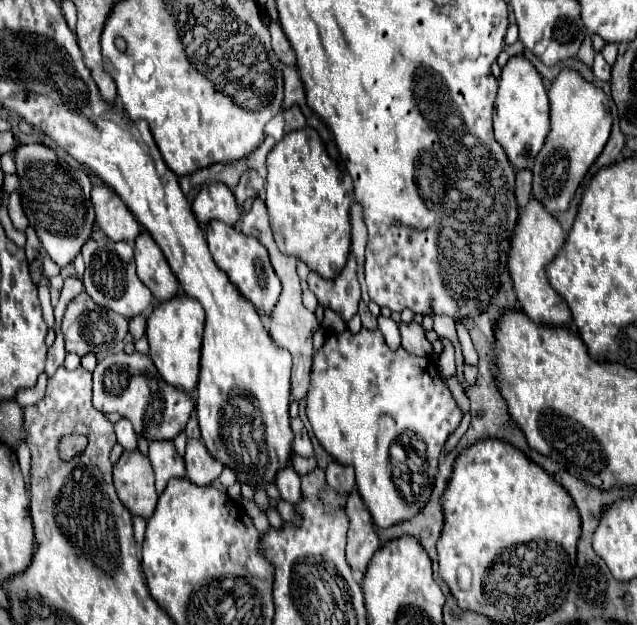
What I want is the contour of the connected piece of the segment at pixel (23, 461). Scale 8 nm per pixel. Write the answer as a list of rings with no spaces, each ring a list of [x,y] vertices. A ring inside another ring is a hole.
[[[18,446],[16,454],[18,454],[18,464],[20,464],[20,470],[22,470],[24,482],[30,488],[30,450],[28,450],[28,446]]]

